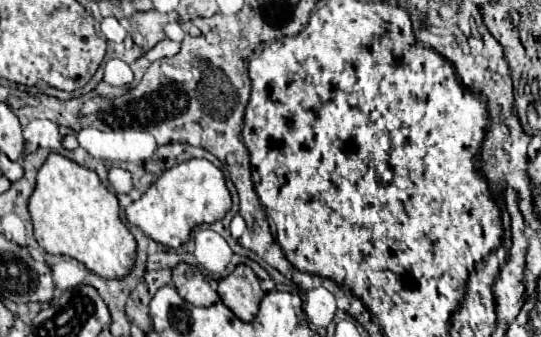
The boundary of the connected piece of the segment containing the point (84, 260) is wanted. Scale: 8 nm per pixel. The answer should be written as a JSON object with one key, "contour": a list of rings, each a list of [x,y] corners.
{"contour":[[[51,154],[37,174],[37,186],[29,200],[29,212],[35,226],[35,238],[49,254],[71,256],[87,270],[115,280],[125,278],[137,254],[137,242],[119,218],[119,202],[99,176],[77,162]]]}

